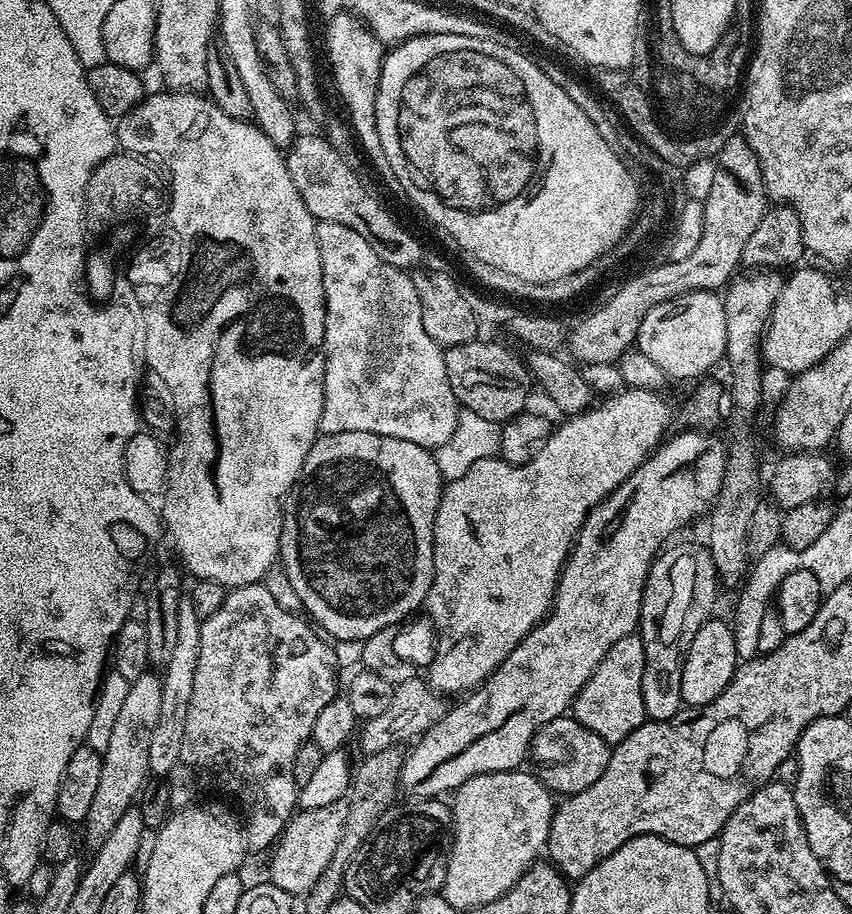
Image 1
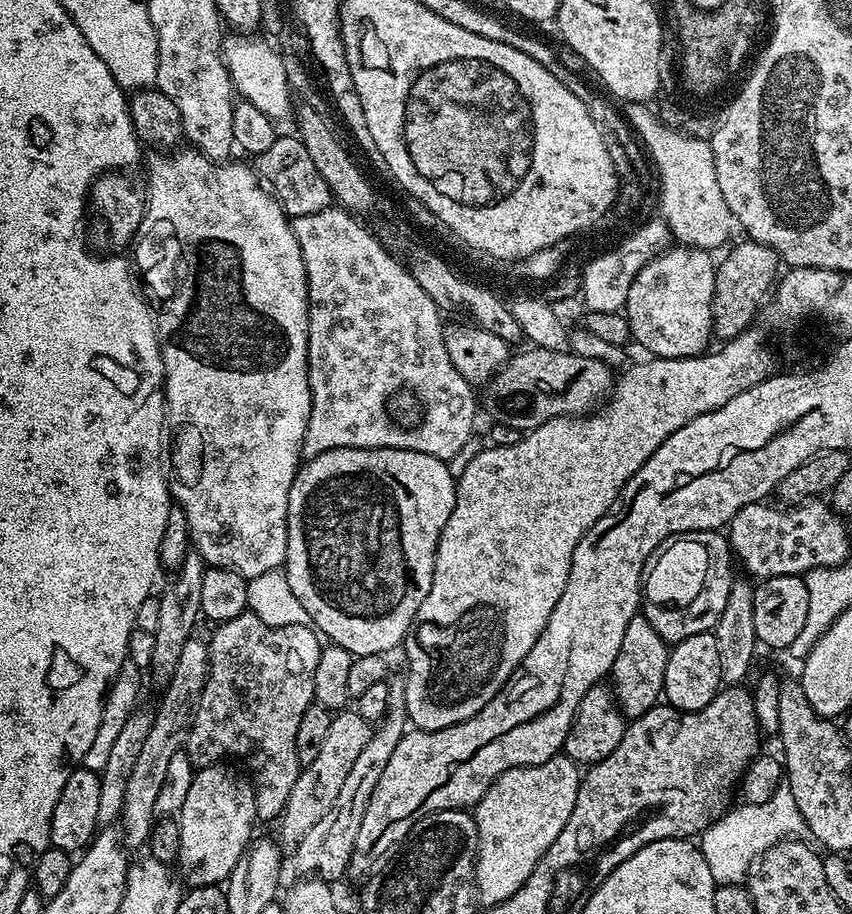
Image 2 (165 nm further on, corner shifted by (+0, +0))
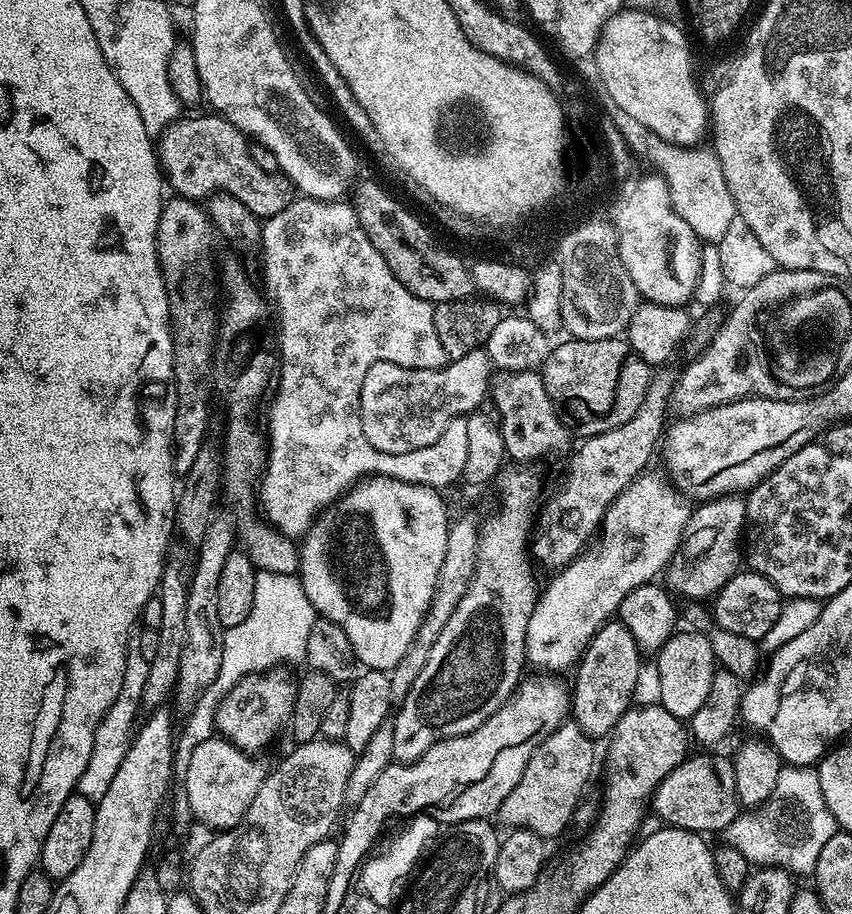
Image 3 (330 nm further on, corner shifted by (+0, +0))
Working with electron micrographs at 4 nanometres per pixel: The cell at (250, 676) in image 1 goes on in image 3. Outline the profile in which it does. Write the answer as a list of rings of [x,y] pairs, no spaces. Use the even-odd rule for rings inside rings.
[[[277,666],[267,668],[264,672],[250,674],[246,678],[242,678],[220,699],[220,705],[216,708],[214,728],[219,735],[221,732],[232,743],[231,747],[233,749],[239,750],[244,754],[260,752],[283,728],[285,731],[286,725],[292,719],[294,700],[296,698],[296,685],[298,683],[297,677],[295,675],[292,677],[286,669],[287,667]]]

